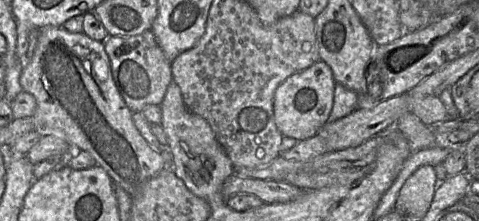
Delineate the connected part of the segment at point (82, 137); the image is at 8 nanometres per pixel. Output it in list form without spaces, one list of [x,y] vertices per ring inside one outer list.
[[[63,26],[43,27],[38,31],[37,41],[33,50],[32,57],[24,64],[19,82],[22,87],[22,91],[30,93],[36,100],[36,110],[34,115],[32,116],[33,131],[37,132],[40,136],[58,136],[67,141],[75,151],[86,151],[90,153],[94,158],[96,164],[102,167],[108,173],[108,175],[113,180],[114,185],[117,184],[122,187],[129,196],[132,197],[144,182],[156,176],[165,168],[165,163],[161,156],[161,153],[154,150],[147,143],[147,141],[141,136],[133,123],[132,116],[134,113],[128,108],[119,90],[116,87],[112,76],[110,60],[105,51],[103,42],[91,39],[83,32],[68,32]]]

